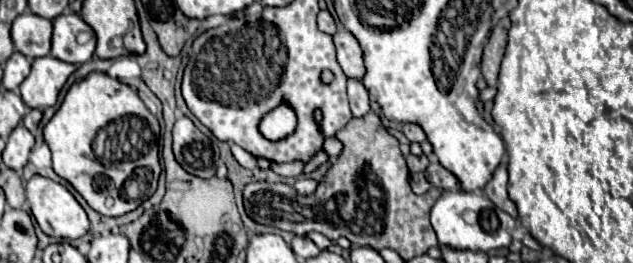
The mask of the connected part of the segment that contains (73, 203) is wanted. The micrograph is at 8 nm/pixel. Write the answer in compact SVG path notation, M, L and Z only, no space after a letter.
M33 176L27 186L25 186L25 194L27 194L27 202L31 206L31 214L35 216L39 228L47 234L47 236L53 236L53 238L67 238L67 240L73 240L73 238L81 238L87 234L89 230L89 218L85 214L85 210L79 206L79 202L73 198L73 194L49 180L49 178L43 178L43 176Z

